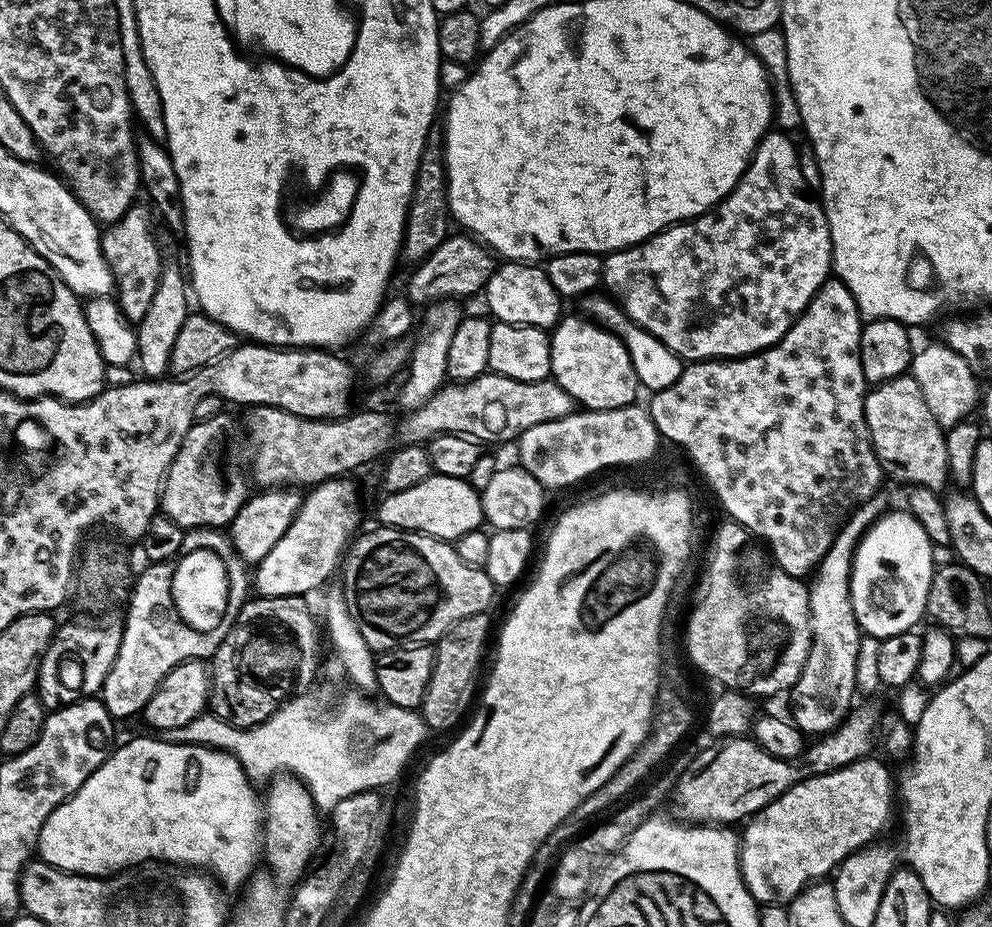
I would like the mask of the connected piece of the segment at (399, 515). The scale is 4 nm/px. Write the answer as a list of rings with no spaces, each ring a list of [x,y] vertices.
[[[433,474],[426,482],[410,486],[410,490],[389,492],[380,504],[379,523],[386,528],[400,528],[403,532],[423,532],[435,540],[458,541],[485,523],[480,493],[463,476]]]

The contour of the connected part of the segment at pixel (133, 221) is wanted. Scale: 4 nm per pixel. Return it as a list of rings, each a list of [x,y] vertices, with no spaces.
[[[134,206],[120,220],[111,221],[100,233],[102,254],[115,280],[115,299],[126,318],[133,322],[139,322],[146,310],[150,310],[165,261],[165,257],[160,256],[160,244],[152,233],[152,220],[147,210],[140,207]]]

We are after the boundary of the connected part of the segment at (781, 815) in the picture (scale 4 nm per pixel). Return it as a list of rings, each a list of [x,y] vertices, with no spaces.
[[[860,759],[832,773],[798,781],[743,825],[744,833],[738,836],[740,876],[757,905],[787,905],[809,884],[831,877],[848,856],[883,837],[880,835],[894,820],[894,776],[882,761],[872,759]]]

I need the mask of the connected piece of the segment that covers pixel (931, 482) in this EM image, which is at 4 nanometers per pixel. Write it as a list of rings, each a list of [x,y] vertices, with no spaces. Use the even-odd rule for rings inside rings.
[[[910,374],[896,376],[893,380],[875,385],[864,397],[864,417],[868,427],[868,437],[872,439],[872,448],[880,463],[885,477],[893,476],[900,484],[911,487],[928,487],[930,491],[939,493],[940,487],[948,479],[946,466],[946,442],[944,441],[945,429],[930,414],[930,406],[926,406],[926,394],[922,394],[922,386],[918,386],[916,379]]]

